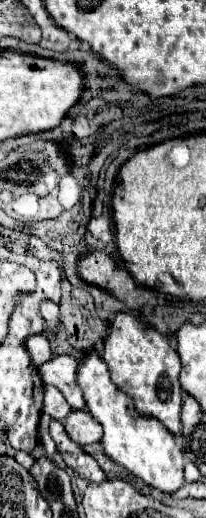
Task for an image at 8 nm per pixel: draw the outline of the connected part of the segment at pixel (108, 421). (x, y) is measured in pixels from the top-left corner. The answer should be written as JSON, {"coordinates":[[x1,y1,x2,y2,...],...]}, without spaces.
{"coordinates":[[91,352,79,364,79,386,87,400,87,410,95,416,95,420,103,426,103,448,105,454,127,468,133,476,141,478,145,484,173,494,185,484,183,478,183,452,177,448,173,434,155,418,139,416,133,408,133,400,125,396,109,378,109,370,103,360]]}

